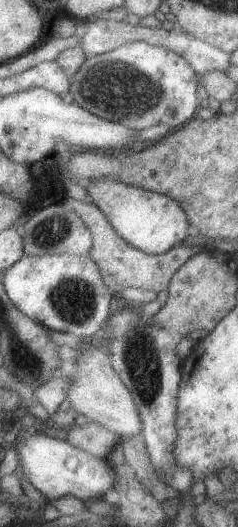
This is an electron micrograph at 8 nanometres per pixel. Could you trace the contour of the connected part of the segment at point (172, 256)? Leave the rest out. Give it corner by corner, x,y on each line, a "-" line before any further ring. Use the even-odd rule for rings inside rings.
68,199
68,203
73,207
92,228
95,235
95,244
90,256
93,257
101,267
105,280
108,285
115,291
123,288
141,288
159,293
161,290
168,290
172,276
189,260
189,257
199,252
199,246
187,247
174,246
167,252
160,255
152,255
128,240
125,240
121,233
115,228
108,214
99,206
93,203
87,203
82,200

